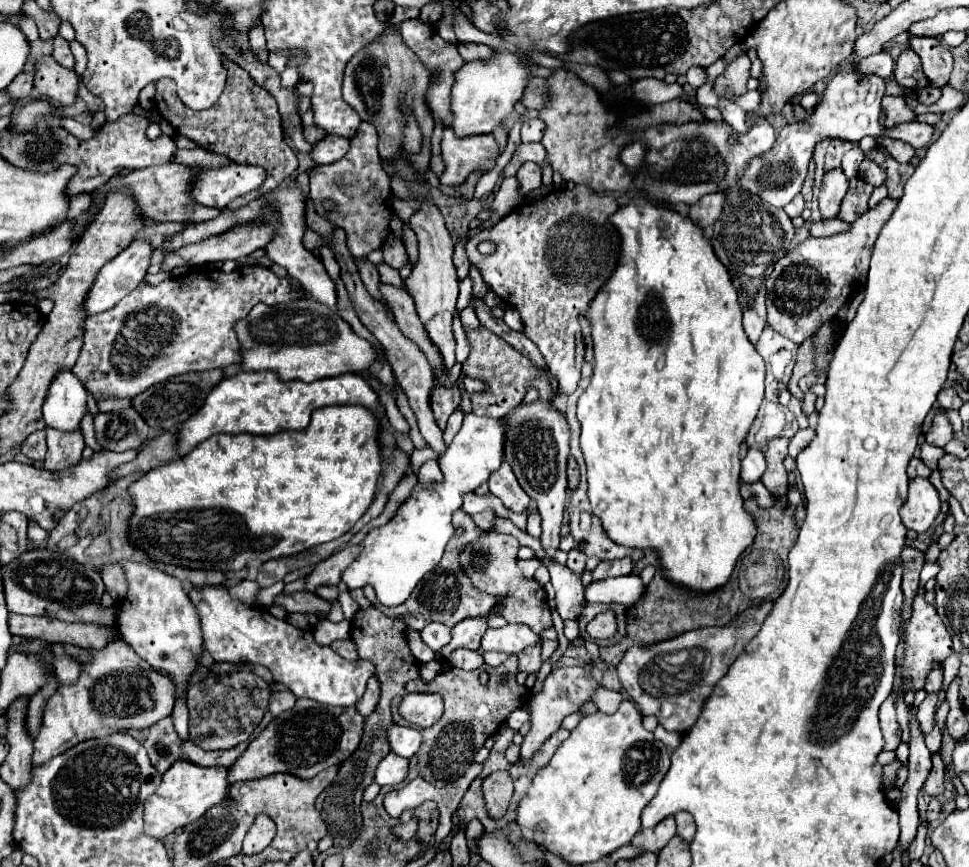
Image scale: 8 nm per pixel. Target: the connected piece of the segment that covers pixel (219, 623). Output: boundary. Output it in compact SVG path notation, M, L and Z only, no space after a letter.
M190 585L188 597L198 611L204 649L214 661L246 659L248 663L260 663L268 667L276 683L284 683L296 697L314 699L322 705L354 707L364 695L366 681L374 675L374 665L368 661L348 663L330 647L314 643L312 631L292 627L288 621L272 617L264 607L248 607L228 595L224 585Z

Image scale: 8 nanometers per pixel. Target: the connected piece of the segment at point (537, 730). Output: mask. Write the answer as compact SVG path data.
M580 665L576 667L554 667L550 671L550 675L544 679L542 689L538 693L534 693L534 697L530 699L530 721L532 721L532 729L530 733L524 737L522 743L522 751L520 757L526 761L528 757L532 757L532 753L536 753L540 749L540 745L554 733L560 729L560 723L566 715L580 711L580 707L584 703L588 703L594 695L594 691L600 687L600 683Z

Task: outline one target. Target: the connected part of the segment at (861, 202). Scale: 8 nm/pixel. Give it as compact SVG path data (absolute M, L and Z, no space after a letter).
M852 177L850 189L848 189L848 193L840 205L840 211L838 211L838 219L852 223L852 221L856 221L856 217L866 213L872 189L874 187L870 183L866 183L862 177Z

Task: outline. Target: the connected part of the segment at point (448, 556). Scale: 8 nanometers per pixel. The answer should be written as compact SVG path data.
M458 509L454 513L454 535L450 537L448 545L446 545L446 553L440 561L440 565L424 575L424 579L420 581L420 585L416 585L416 589L412 591L412 595L408 597L408 601L400 607L380 607L380 611L388 617L396 617L402 619L408 627L414 627L416 631L424 629L428 623L444 623L448 627L454 627L458 621L462 621L464 617L480 617L480 615L488 615L488 611L494 607L496 597L488 597L486 593L476 591L476 587L472 587L472 583L468 581L468 577L464 577L460 565L458 565L458 553L464 545L468 545L468 541L476 539L482 531L474 525L474 521L470 519L470 515L466 515L462 509Z

